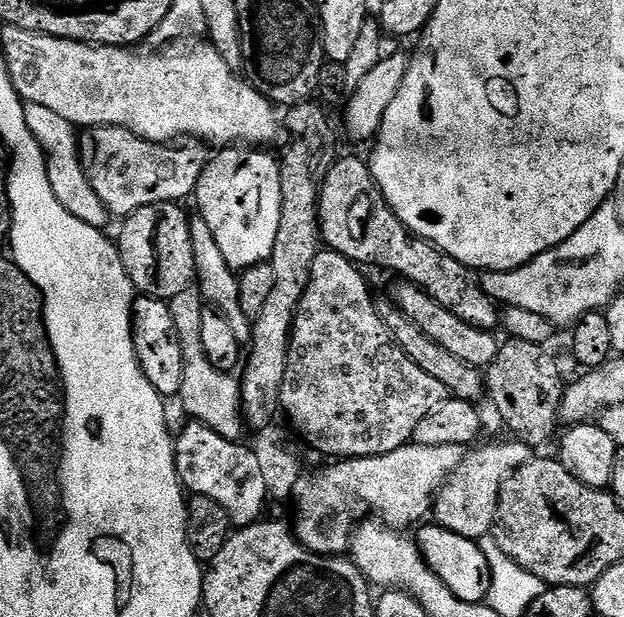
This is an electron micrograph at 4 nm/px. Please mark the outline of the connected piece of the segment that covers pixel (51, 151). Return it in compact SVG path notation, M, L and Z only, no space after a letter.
M25 102L24 110L31 133L38 138L43 148L47 177L58 201L87 226L100 230L106 229L108 222L111 222L111 215L97 197L96 191L89 186L88 178L84 174L82 160L79 157L79 134L75 125L63 118L61 114L56 114L53 110L36 103Z

